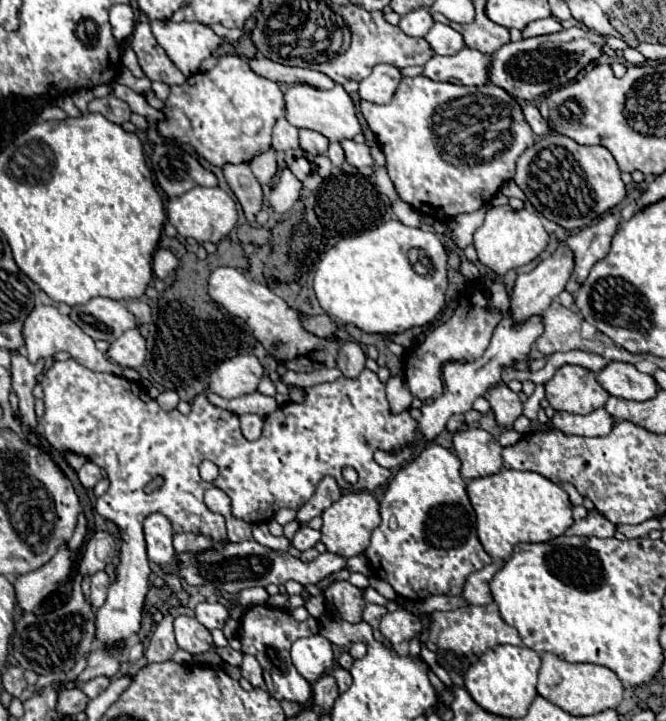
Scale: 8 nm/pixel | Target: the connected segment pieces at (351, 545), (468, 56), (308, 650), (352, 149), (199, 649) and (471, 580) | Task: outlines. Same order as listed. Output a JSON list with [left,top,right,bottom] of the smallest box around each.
[[321,491,379,557],[425,47,491,85],[291,635,335,683],[339,139,373,167],[173,615,213,655],[463,559,503,605]]

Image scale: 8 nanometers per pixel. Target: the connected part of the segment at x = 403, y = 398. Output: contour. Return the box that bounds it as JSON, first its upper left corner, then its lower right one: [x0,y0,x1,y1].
[387,377,413,413]

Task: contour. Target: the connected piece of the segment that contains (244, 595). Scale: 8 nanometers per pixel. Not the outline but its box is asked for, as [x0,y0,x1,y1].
[239,587,267,609]

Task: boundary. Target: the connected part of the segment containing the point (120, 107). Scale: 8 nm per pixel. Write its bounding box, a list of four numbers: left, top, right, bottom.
[89,95,131,125]

